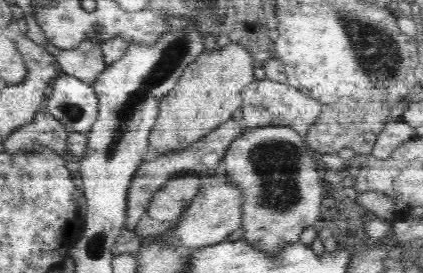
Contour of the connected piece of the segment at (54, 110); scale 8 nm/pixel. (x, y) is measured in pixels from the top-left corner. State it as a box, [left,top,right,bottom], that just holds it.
[43,74,98,134]

